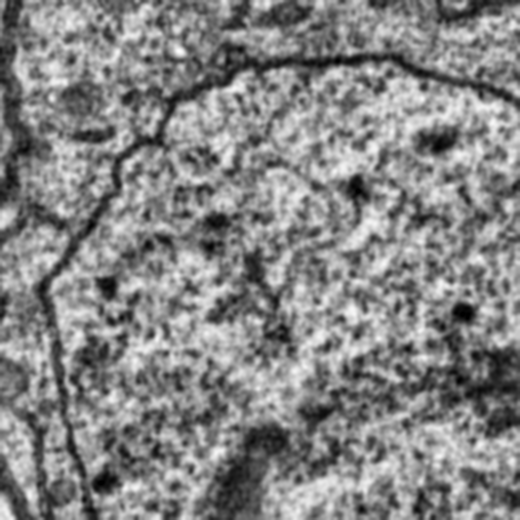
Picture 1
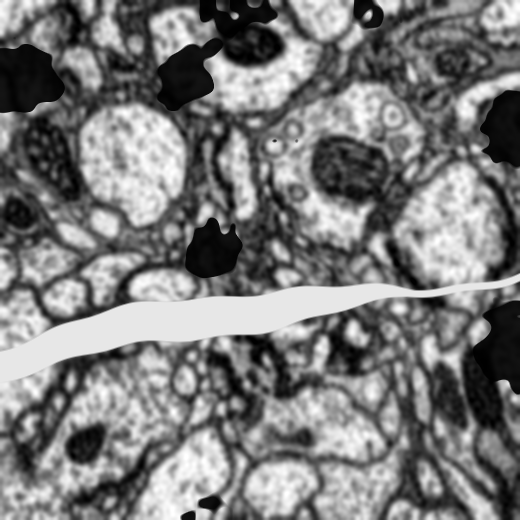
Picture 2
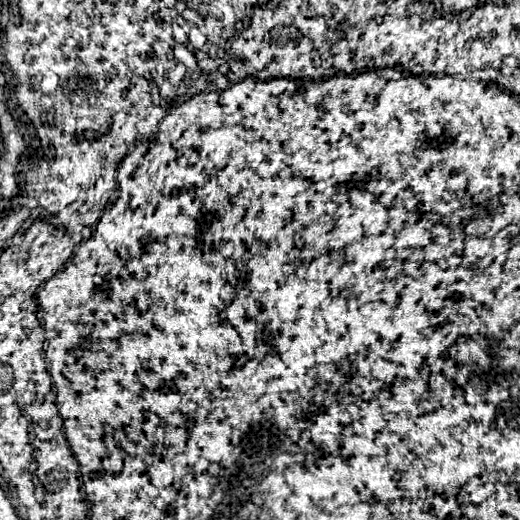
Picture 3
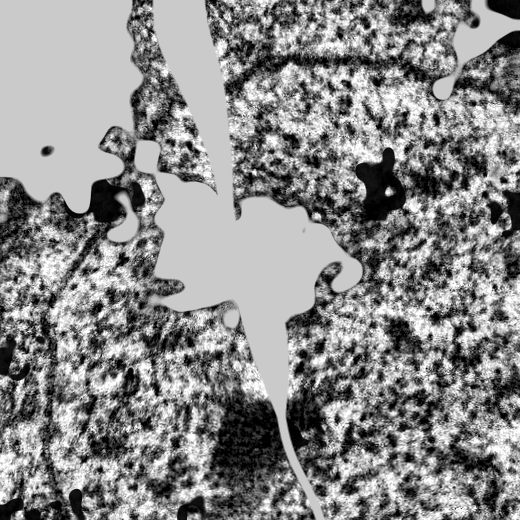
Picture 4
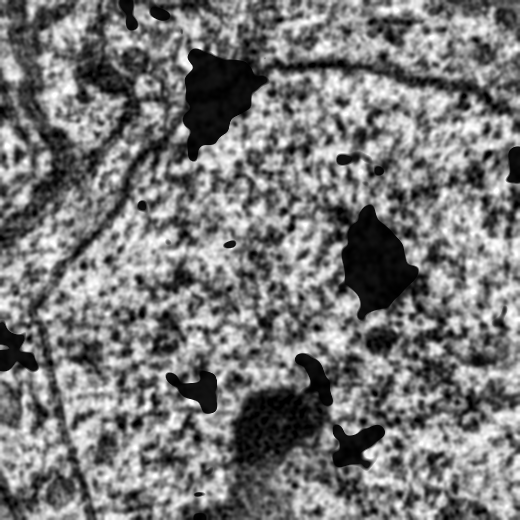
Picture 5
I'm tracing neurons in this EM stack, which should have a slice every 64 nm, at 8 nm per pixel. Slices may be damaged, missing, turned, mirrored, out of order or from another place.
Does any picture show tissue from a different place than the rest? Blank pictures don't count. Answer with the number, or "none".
2

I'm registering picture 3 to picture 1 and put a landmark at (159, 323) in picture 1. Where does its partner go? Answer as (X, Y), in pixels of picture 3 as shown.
(156, 327)

